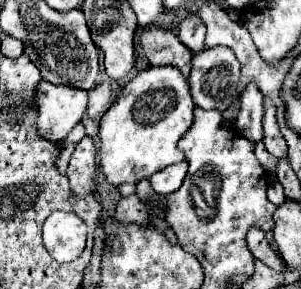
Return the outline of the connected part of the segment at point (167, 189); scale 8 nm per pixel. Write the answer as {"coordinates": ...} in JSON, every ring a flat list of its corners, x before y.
{"coordinates":[[182,160,180,164,176,166,168,166,160,172,156,172,150,182,152,182,152,188,158,192,158,194,172,194,174,190,180,188,180,184,184,182,184,176,188,174,188,162]]}

